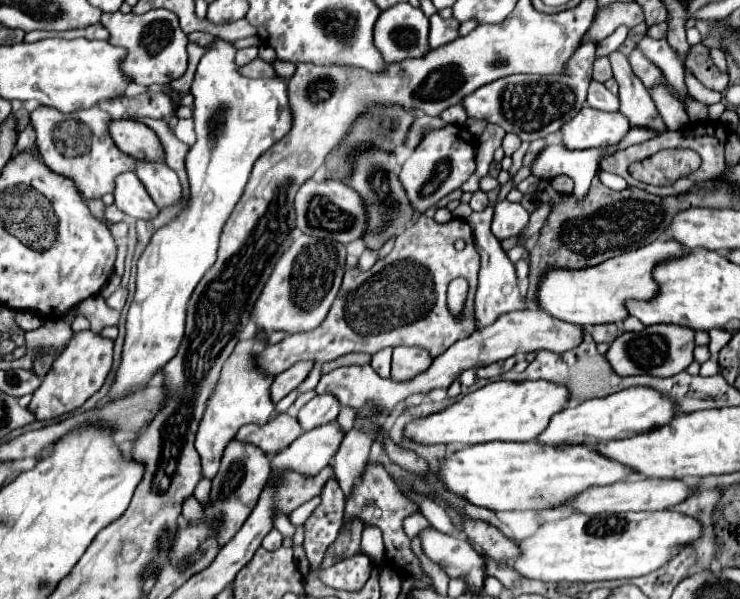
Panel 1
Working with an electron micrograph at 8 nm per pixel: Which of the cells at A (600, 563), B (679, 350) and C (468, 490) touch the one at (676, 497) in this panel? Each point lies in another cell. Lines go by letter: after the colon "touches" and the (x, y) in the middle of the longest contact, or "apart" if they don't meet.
A: touches (650, 510)
B: apart
C: touches (599, 486)

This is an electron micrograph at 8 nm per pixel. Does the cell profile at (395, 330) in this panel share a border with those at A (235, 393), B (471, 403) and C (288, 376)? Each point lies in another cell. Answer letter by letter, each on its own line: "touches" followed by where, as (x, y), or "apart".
A: touches (259, 369)
B: apart
C: touches (293, 365)

